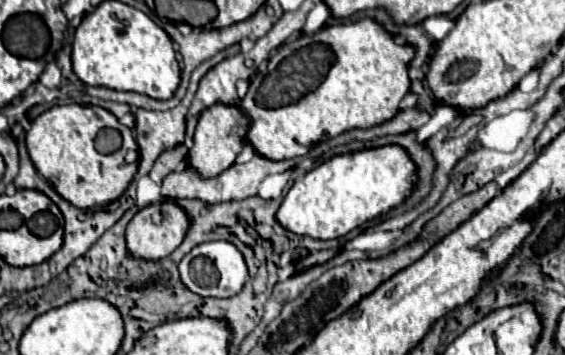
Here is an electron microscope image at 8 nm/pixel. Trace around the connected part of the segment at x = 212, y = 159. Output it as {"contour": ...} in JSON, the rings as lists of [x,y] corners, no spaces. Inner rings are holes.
{"contour":[[[212,105],[212,109],[202,111],[194,133],[194,145],[188,151],[188,167],[192,167],[202,179],[220,175],[234,163],[236,155],[246,145],[242,137],[246,135],[248,125],[250,125],[248,117],[238,107],[232,105]]]}

